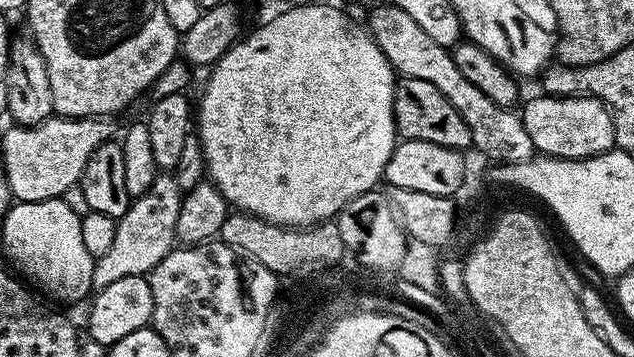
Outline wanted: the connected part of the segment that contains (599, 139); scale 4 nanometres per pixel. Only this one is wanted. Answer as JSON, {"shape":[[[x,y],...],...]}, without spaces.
{"shape":[[[539,95],[523,102],[522,116],[533,150],[546,157],[582,159],[607,153],[616,144],[612,113],[597,97],[549,97]]]}

